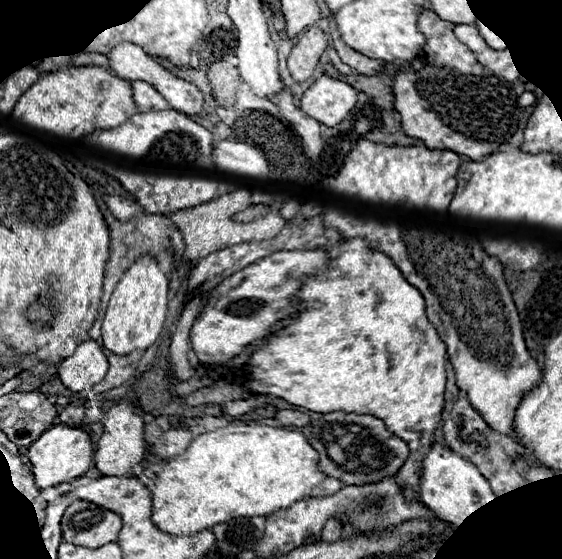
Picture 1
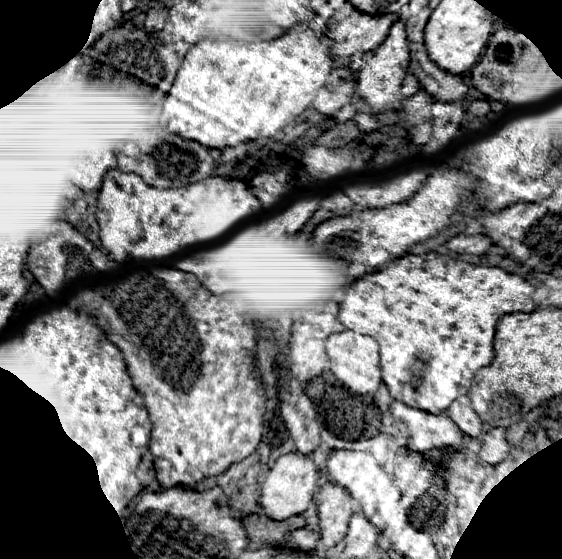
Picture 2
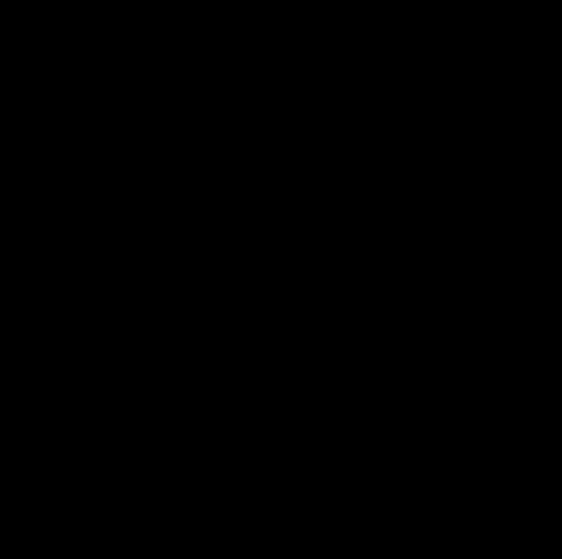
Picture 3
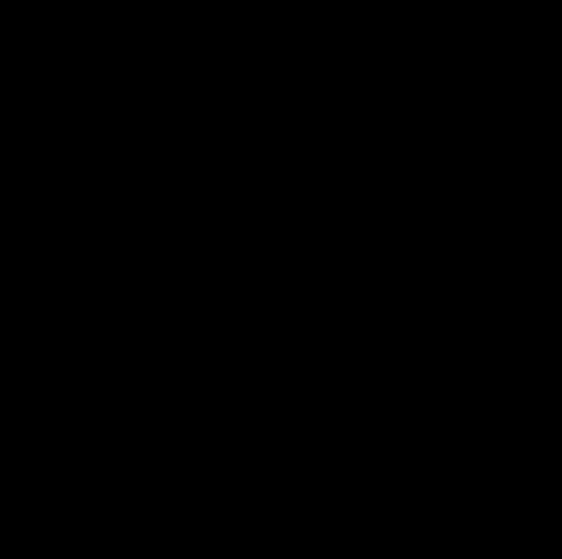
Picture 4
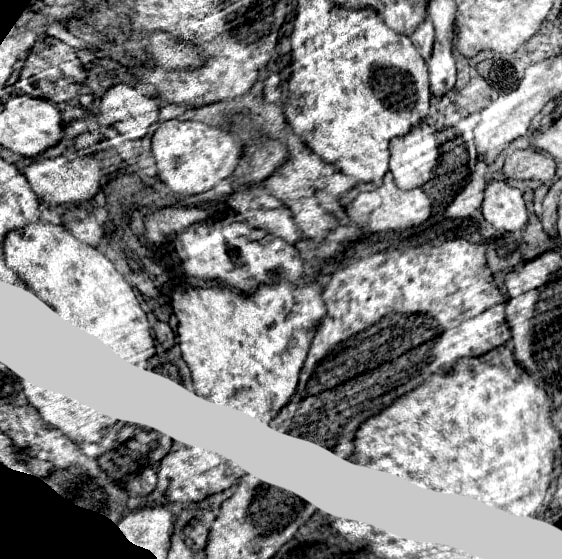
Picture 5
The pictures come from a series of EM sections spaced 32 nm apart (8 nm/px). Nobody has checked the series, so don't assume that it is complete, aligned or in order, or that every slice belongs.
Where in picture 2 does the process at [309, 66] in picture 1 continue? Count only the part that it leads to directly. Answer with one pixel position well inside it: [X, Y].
[336, 506]

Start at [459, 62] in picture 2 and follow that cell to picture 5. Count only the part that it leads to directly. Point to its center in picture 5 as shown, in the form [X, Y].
[26, 127]

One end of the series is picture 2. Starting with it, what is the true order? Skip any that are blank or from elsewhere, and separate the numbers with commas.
2, 5, 1

